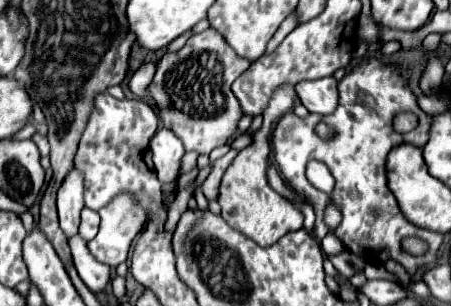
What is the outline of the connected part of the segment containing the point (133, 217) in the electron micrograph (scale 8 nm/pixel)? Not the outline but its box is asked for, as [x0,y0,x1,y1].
[89,192,147,266]

